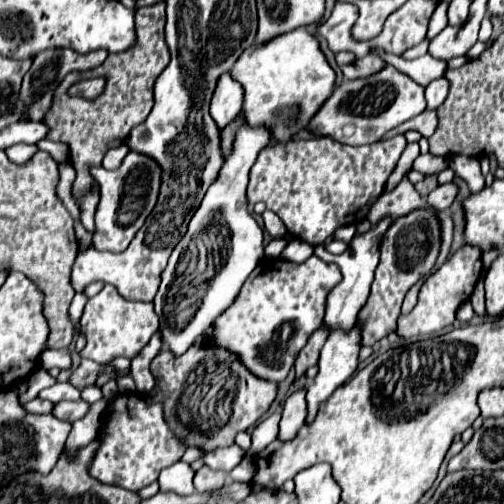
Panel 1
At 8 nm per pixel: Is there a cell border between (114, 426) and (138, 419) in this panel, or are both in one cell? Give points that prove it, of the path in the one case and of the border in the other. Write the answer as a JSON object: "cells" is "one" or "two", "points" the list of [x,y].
{"cells":"one","points":[[126,425]]}

